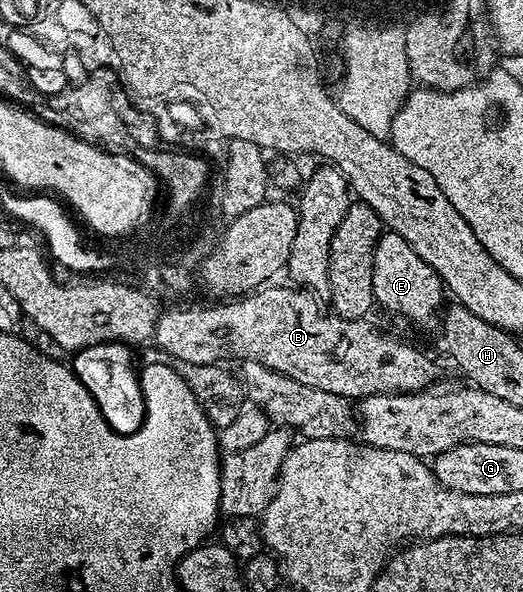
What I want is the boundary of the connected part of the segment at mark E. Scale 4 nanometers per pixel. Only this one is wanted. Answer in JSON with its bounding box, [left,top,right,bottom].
[372,230,447,328]

